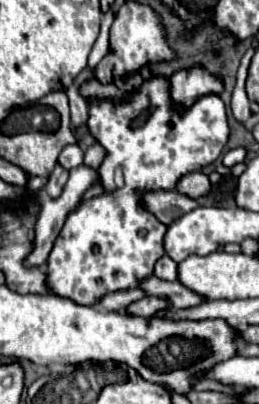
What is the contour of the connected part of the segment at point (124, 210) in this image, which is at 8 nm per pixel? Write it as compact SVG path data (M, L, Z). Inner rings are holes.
M153 76L145 80L141 88L131 90L125 102L115 102L111 98L89 100L89 120L87 128L91 136L105 148L105 158L97 168L103 194L91 200L81 202L65 220L63 230L59 232L53 250L47 258L47 288L51 294L69 298L81 306L95 306L105 294L119 290L133 290L139 284L153 276L155 262L165 254L163 238L167 226L159 222L141 202L147 192L155 190L175 190L181 176L189 172L197 172L207 164L215 162L227 140L229 140L229 124L225 114L225 104L217 94L205 94L193 102L193 106L185 108L171 98L171 82L165 76ZM149 112L147 120L141 126L131 126L133 120L141 114Z

